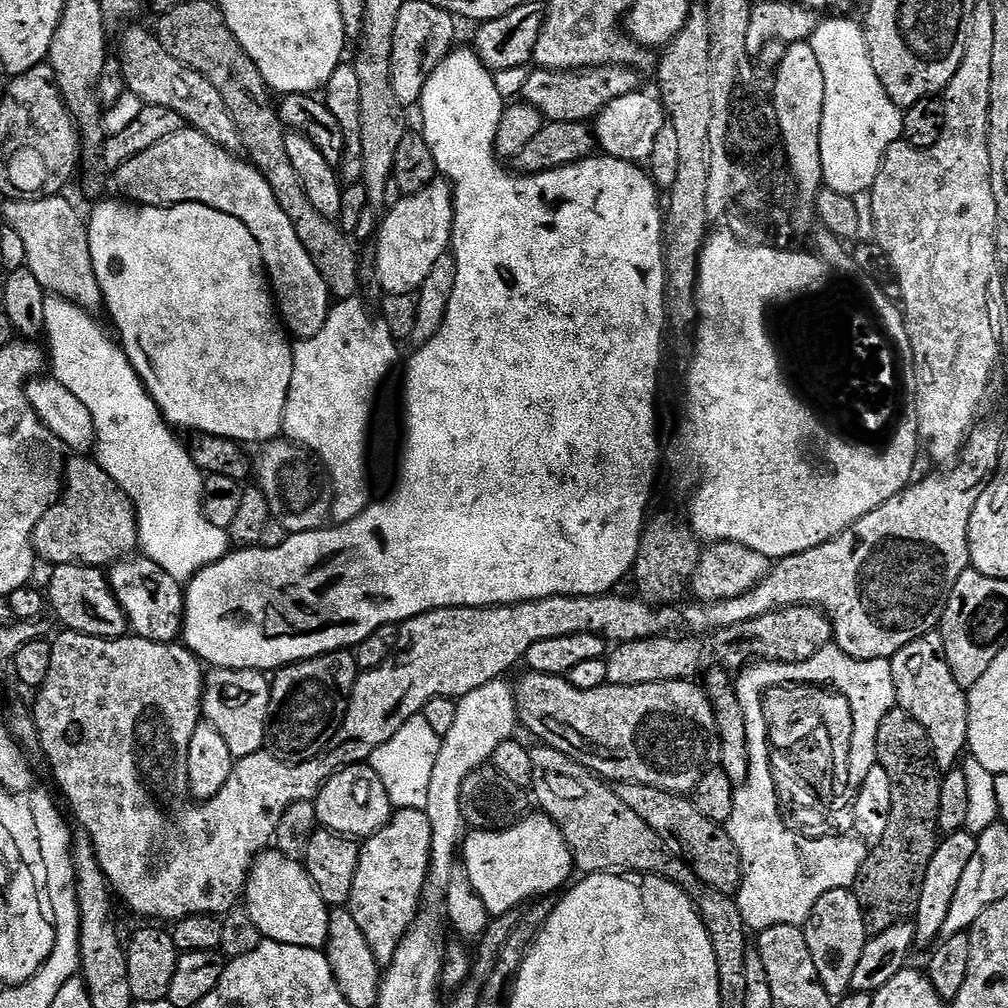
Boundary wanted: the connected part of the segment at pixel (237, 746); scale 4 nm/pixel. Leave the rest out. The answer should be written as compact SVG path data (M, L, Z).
M212 668L207 673L202 693L202 716L226 738L234 758L252 756L266 744L268 711L272 701L272 686L263 671L250 668Z

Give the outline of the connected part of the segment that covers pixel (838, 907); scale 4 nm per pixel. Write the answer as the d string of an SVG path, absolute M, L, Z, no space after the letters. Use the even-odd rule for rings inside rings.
M843 888L822 894L822 898L818 898L818 906L814 906L810 918L802 927L806 934L806 946L810 946L810 954L814 958L814 966L826 994L833 998L847 996L850 978L854 978L854 969L858 967L862 950L870 938L855 891Z

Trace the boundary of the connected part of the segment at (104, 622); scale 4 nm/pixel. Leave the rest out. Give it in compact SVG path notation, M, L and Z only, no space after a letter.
M58 564L51 569L52 577L48 580L46 587L46 600L56 611L58 619L64 623L63 627L69 632L81 632L87 636L101 636L107 640L117 640L120 636L129 635L128 619L118 602L118 598L112 592L108 584L107 575L99 568L88 568L84 564Z

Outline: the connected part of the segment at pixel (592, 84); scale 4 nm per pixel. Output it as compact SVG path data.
M601 64L598 68L581 68L579 72L555 72L549 68L529 71L520 96L523 103L534 106L545 121L578 122L591 121L614 98L637 91L641 87L641 73L622 64Z

